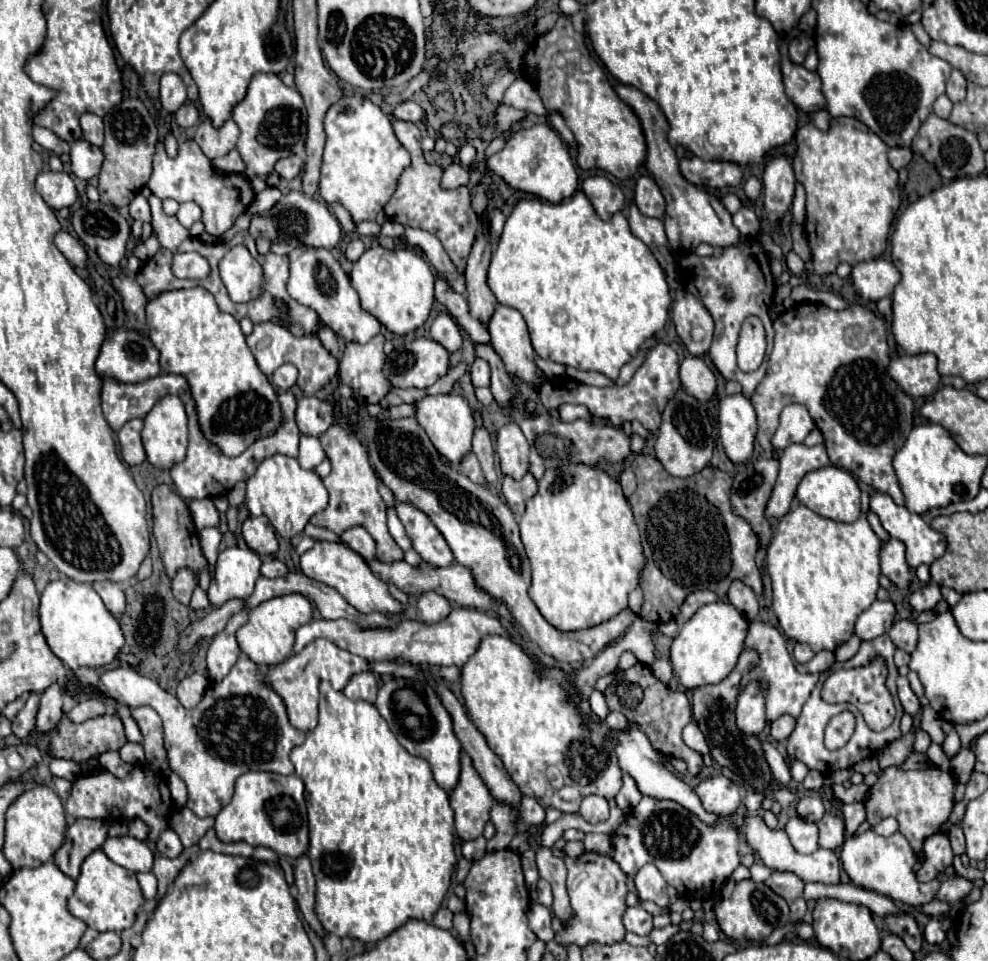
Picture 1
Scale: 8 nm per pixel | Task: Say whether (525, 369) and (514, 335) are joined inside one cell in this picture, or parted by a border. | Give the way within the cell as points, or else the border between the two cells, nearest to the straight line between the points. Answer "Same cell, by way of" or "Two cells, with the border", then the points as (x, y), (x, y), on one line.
Same cell, by way of (519, 352)

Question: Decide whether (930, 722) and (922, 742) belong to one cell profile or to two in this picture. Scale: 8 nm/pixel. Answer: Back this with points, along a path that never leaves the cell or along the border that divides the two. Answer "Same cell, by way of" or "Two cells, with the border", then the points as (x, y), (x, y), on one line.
Two cells, with the border (918, 730), (924, 730), (925, 732), (928, 732), (929, 736), (931, 737), (931, 740), (933, 740), (933, 743)

